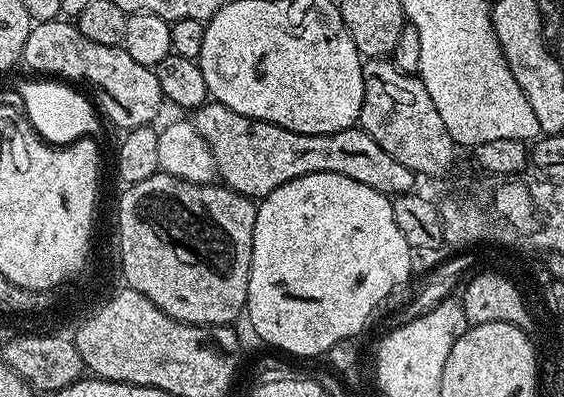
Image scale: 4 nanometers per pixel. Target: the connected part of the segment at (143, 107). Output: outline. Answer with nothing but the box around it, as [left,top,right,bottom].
[21,18,165,130]

